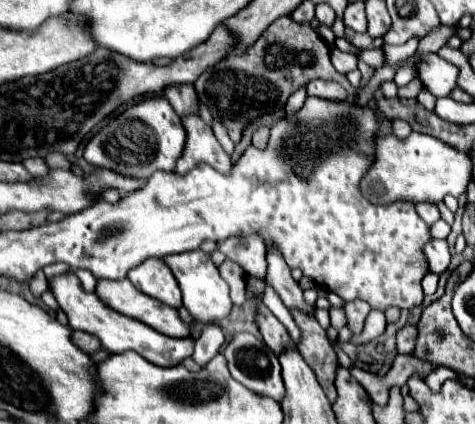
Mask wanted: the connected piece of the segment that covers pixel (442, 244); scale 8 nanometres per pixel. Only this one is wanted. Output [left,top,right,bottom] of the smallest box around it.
[425,239,451,275]

